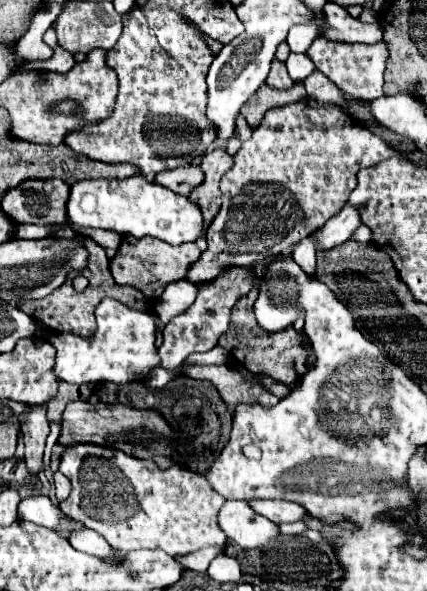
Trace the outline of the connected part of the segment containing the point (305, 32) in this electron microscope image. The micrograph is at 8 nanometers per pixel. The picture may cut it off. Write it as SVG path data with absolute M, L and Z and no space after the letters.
M315 24L311 26L293 26L291 34L287 36L287 44L291 52L307 52L307 46L319 36L319 30L315 30Z

